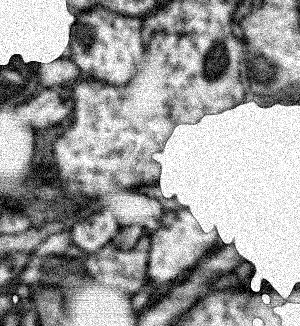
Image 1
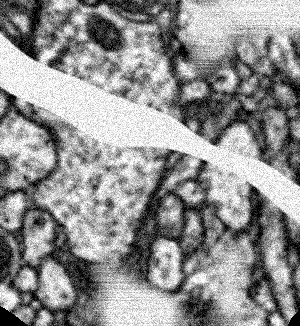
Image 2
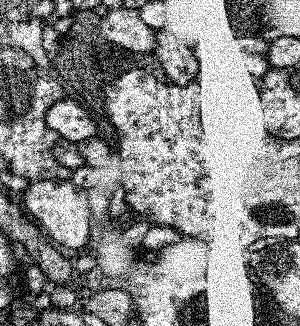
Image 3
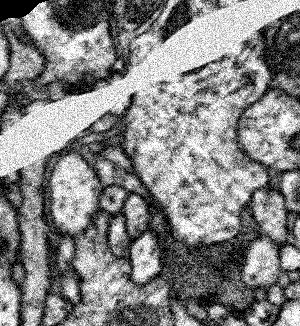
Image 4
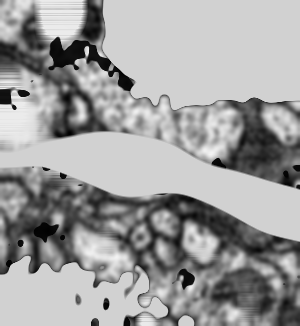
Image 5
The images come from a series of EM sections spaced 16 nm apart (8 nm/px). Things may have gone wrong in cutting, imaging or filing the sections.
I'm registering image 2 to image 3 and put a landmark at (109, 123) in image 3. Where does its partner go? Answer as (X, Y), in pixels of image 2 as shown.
(138, 238)

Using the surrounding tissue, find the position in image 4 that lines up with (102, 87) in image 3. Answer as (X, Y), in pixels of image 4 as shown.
(191, 250)

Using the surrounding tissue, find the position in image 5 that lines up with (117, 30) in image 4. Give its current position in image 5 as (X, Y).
(37, 62)

